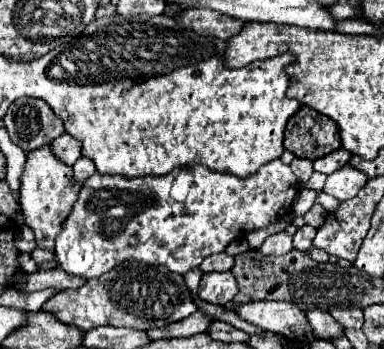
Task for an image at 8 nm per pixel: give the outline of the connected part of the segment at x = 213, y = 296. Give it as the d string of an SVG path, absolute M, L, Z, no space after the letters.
M208 272L200 280L198 296L204 302L226 306L238 294L238 284L232 272Z

